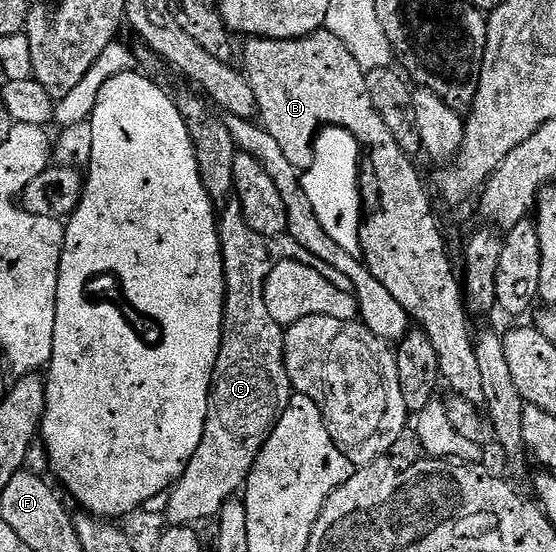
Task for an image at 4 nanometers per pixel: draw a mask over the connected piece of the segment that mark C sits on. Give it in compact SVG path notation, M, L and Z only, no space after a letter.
M230 199L219 213L219 228L221 231L221 254L223 255L223 263L225 264L225 318L221 324L221 346L219 347L219 355L217 362L213 368L213 378L211 379L211 387L209 388L209 406L207 407L207 423L205 424L205 434L199 443L199 447L195 447L195 455L191 455L191 463L187 463L185 474L178 479L176 485L168 490L167 496L169 506L166 507L163 517L169 520L170 526L187 525L196 526L196 521L205 521L216 518L220 513L223 503L230 501L233 496L244 486L249 480L249 472L255 467L255 463L261 454L261 448L265 446L273 429L277 425L277 420L283 415L283 411L287 411L289 401L293 398L295 392L291 379L287 375L287 367L285 366L285 329L279 323L275 323L275 319L271 319L271 311L267 311L267 303L265 302L265 280L267 275L271 275L271 271L281 261L301 261L304 265L317 265L318 260L315 255L311 255L311 251L307 251L307 247L301 247L293 237L288 235L283 237L268 237L267 235L259 235L259 231L255 231L247 223L247 219L241 210L241 203L236 199Z

